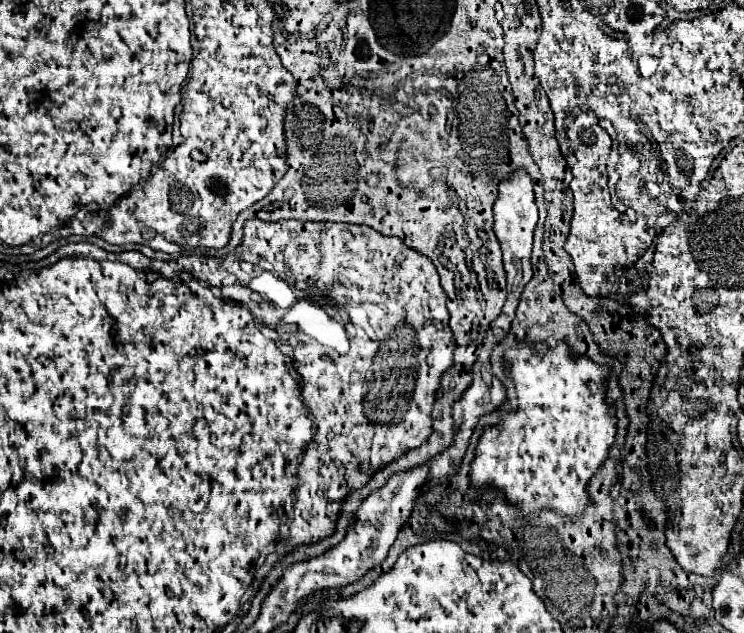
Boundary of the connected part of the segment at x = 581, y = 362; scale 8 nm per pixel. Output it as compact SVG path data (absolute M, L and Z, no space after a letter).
M519 342L507 356L511 358L507 374L515 380L519 410L503 416L501 424L483 432L475 460L471 462L471 484L501 490L509 504L521 508L521 518L543 508L555 510L563 518L573 516L591 504L587 482L605 462L607 450L615 442L615 406L605 402L605 376L609 368L595 364L587 356L571 356L565 342L559 342L553 350L549 350L545 342L537 342L535 346Z

